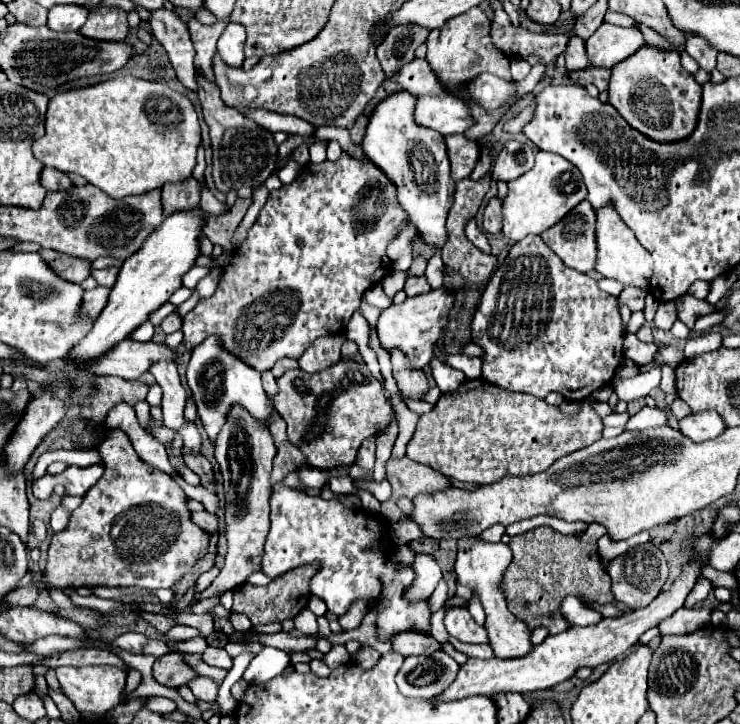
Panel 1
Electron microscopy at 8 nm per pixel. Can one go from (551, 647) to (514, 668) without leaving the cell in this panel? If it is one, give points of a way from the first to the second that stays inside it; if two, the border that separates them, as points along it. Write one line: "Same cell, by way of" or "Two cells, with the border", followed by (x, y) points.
Same cell, by way of (535, 660)

